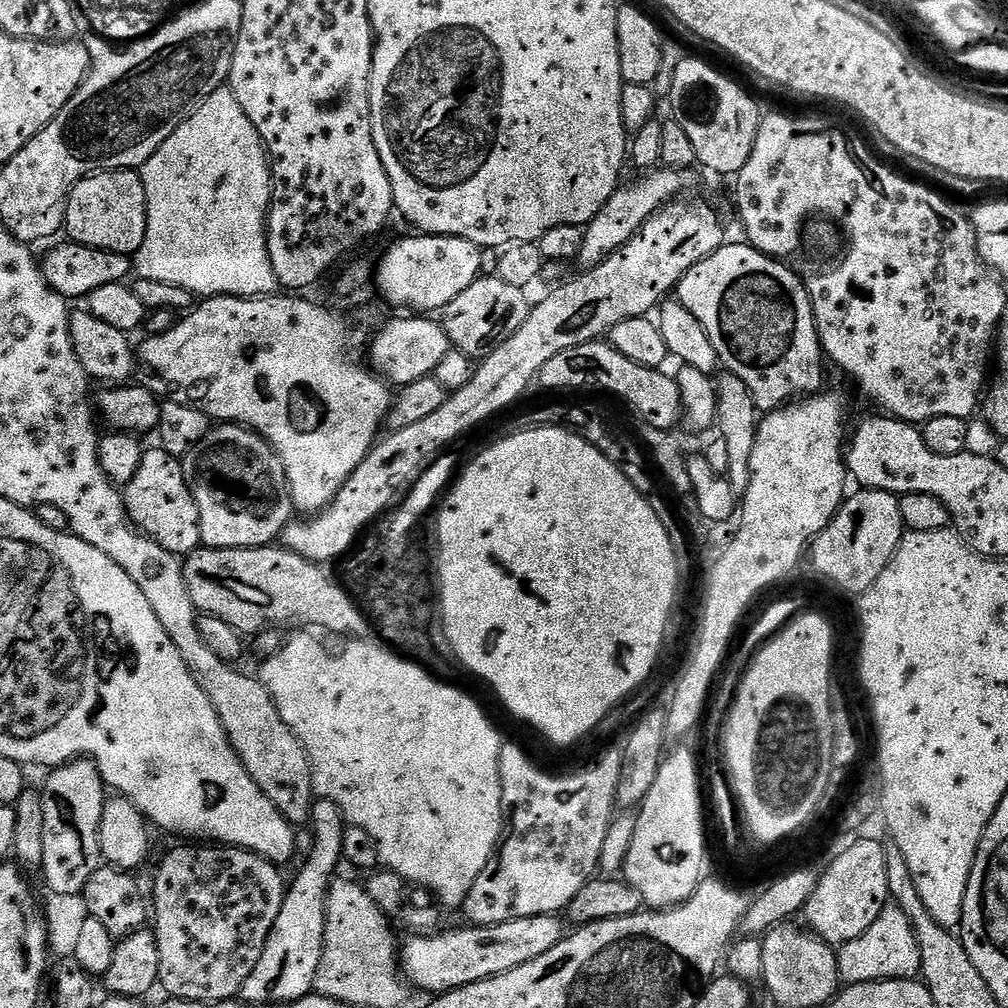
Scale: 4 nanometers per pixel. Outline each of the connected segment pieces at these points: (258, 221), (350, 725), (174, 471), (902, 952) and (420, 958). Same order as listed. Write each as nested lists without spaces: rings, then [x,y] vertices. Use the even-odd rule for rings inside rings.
[[[225,86],[214,90],[200,109],[192,115],[143,166],[139,169],[140,181],[146,190],[146,238],[142,246],[134,253],[134,272],[139,279],[154,282],[170,282],[170,286],[182,286],[192,292],[193,297],[207,298],[210,296],[271,296],[277,291],[274,266],[270,266],[268,253],[268,208],[272,204],[272,169],[268,162],[268,153],[260,142],[258,130],[246,118],[246,110],[238,106],[238,98],[234,98],[232,89]]]
[[[296,636],[293,640],[285,639],[275,652],[267,657],[268,660],[258,671],[258,679],[270,690],[270,698],[274,698],[274,706],[278,706],[278,714],[286,726],[302,742],[308,751],[308,761],[312,767],[312,790],[319,799],[334,802],[338,810],[342,810],[345,821],[351,827],[366,830],[370,838],[378,846],[380,863],[385,869],[398,874],[409,885],[421,884],[429,888],[445,909],[459,909],[464,903],[466,894],[470,894],[470,886],[486,870],[486,866],[497,855],[498,845],[506,831],[506,813],[502,806],[502,778],[498,770],[500,745],[502,737],[496,733],[494,725],[488,721],[486,713],[480,709],[476,700],[471,700],[460,688],[451,688],[443,684],[443,679],[437,678],[427,667],[389,650],[387,647],[368,642],[352,642],[341,656],[331,656],[312,636]]]
[[[159,446],[149,447],[138,466],[138,474],[123,485],[124,508],[132,527],[150,537],[158,546],[186,558],[200,543],[200,511],[184,477],[183,463]]]
[[[899,910],[884,913],[858,938],[839,945],[836,961],[840,979],[845,985],[883,980],[910,980],[920,976],[920,951],[914,930]]]
[[[559,915],[514,918],[494,926],[463,926],[449,932],[412,934],[399,949],[399,964],[403,977],[413,989],[421,988],[427,994],[452,992],[467,984],[506,974],[526,962],[534,962],[546,950],[554,950],[566,935],[565,921]],[[564,923],[564,924],[563,924]]]

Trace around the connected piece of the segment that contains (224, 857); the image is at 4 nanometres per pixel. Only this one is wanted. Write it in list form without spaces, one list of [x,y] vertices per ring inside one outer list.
[[[188,846],[192,848],[176,848],[164,856],[160,869],[156,872],[156,881],[152,884],[150,892],[150,916],[156,925],[156,941],[158,942],[158,970],[160,971],[159,987],[168,991],[167,995],[174,1000],[189,1000],[202,1002],[206,1006],[214,1006],[223,1000],[237,999],[244,991],[246,978],[258,966],[258,958],[262,958],[262,950],[266,946],[266,938],[270,938],[270,930],[274,926],[274,918],[278,918],[278,910],[282,910],[286,880],[280,877],[281,869],[270,861],[264,860],[254,852],[246,852],[235,846]]]

